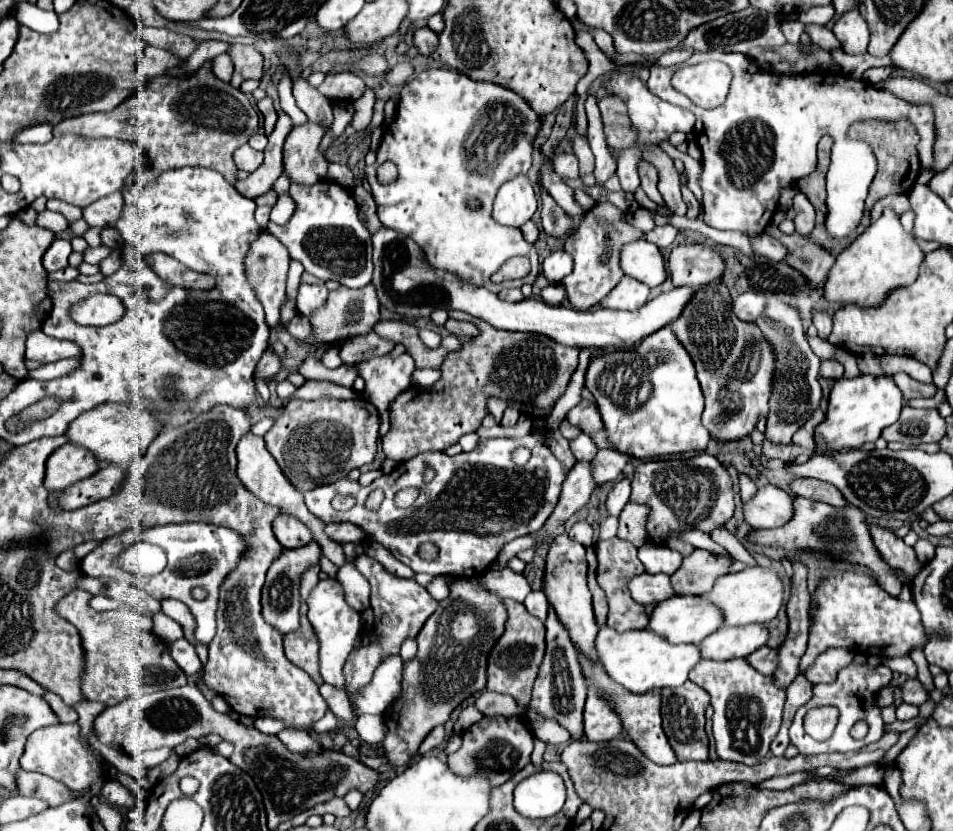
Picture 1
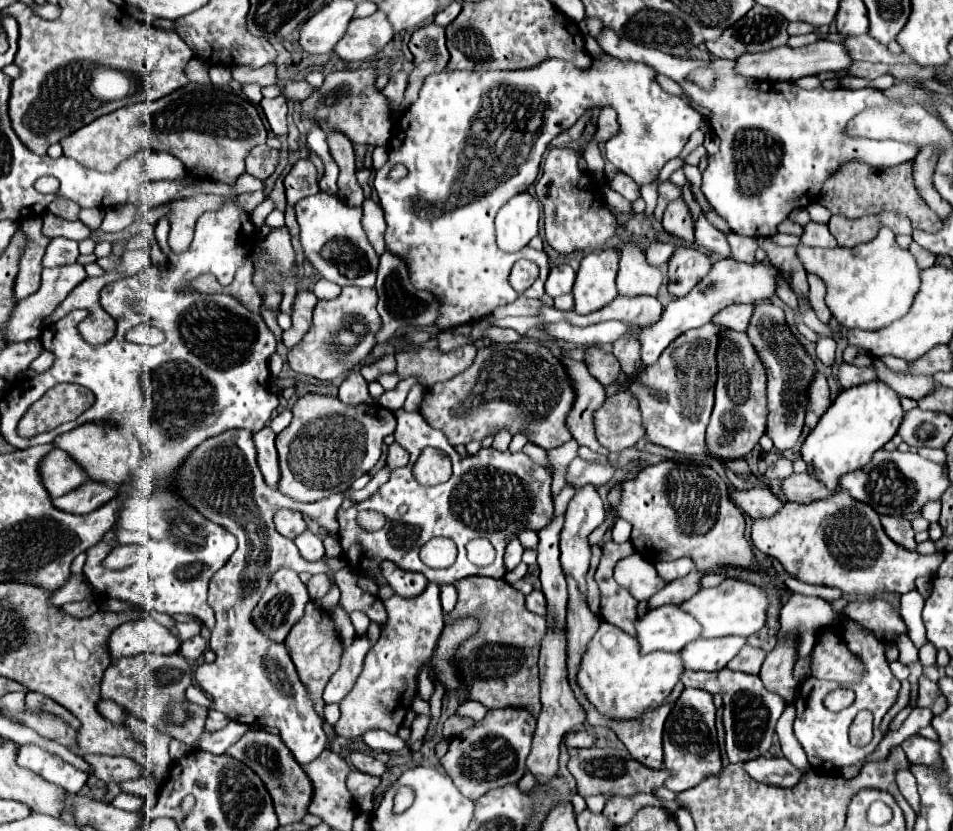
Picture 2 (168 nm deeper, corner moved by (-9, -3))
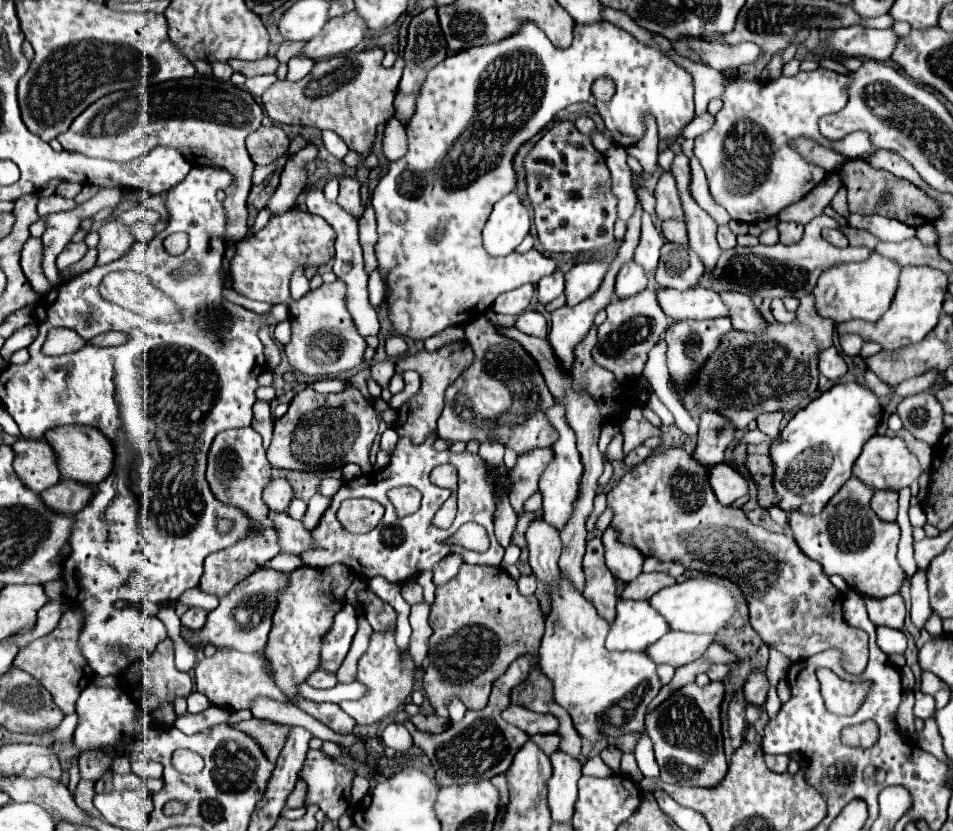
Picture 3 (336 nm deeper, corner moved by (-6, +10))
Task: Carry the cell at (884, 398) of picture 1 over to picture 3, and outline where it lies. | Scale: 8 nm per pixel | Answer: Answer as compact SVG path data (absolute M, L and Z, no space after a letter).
M855 382L847 384L837 384L819 398L811 400L805 408L801 408L781 430L779 438L771 442L769 448L769 458L773 464L773 474L771 474L771 484L775 494L779 496L777 506L785 512L801 512L801 514L819 514L827 502L839 492L839 488L849 480L851 468L855 460L861 454L863 444L875 436L877 424L881 420L881 406L877 396L867 390L865 386L859 386Z

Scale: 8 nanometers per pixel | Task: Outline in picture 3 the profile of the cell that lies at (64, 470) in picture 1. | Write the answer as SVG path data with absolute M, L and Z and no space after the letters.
M19 438L13 446L13 470L33 492L43 492L59 482L59 468L51 446L45 440Z

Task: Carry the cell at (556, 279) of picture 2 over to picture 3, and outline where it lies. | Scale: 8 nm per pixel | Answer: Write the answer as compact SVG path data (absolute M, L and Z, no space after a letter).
M557 270L555 276L549 276L549 278L543 278L539 284L537 284L537 302L539 304L549 304L551 300L555 300L557 296L563 294L563 274Z

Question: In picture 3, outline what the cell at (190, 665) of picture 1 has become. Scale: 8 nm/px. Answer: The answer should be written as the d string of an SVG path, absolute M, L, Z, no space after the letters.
M189 608L189 610L181 616L181 622L183 622L187 628L199 630L199 628L205 624L205 618L207 618L207 610L205 610L205 608Z

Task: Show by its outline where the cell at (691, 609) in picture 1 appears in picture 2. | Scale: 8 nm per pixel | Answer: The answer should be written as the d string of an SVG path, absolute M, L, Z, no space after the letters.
M678 605L650 609L638 621L638 641L642 653L682 651L690 641L700 639L702 625Z

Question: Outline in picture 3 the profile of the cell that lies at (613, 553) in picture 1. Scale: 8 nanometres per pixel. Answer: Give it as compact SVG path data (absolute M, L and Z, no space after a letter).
M599 536L587 542L587 552L583 558L583 572L585 572L583 596L587 596L587 600L597 608L597 614L603 620L611 622L615 618L615 604L619 600L619 594L617 594L615 578L605 566L603 544Z

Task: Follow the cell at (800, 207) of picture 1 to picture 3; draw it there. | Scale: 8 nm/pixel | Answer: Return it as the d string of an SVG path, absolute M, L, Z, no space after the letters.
M823 230L823 236L827 236L827 240L831 242L831 244L835 244L837 248L847 248L849 246L849 240L847 240L847 236L841 232L841 230Z

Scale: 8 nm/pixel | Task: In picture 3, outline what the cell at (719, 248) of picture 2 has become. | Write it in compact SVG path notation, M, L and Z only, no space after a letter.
M719 226L719 230L717 230L717 242L719 242L721 250L729 250L729 248L735 246L735 234L727 226Z

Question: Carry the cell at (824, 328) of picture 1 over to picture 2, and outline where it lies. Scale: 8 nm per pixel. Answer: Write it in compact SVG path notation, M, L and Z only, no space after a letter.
M820 337L816 343L816 357L826 363L832 365L834 363L834 351L836 351L836 341L832 337Z

